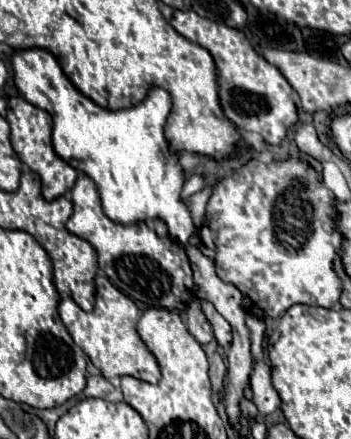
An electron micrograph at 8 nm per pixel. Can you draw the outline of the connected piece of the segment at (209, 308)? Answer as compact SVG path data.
M200 300L200 306L202 306L202 312L206 314L208 322L210 322L212 328L214 328L216 342L218 342L218 344L220 344L220 342L230 342L230 340L232 340L232 328L230 328L230 324L218 314L218 310L216 310L210 302Z

